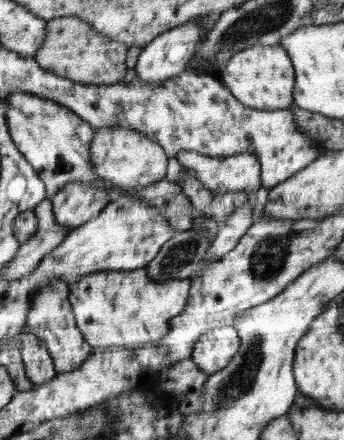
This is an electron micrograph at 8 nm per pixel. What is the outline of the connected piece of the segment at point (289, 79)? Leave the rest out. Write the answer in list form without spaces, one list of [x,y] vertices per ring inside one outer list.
[[[257,43],[240,50],[237,55],[231,56],[217,76],[231,94],[249,108],[260,111],[283,110],[294,102],[294,66],[287,51],[280,44],[267,46]]]

